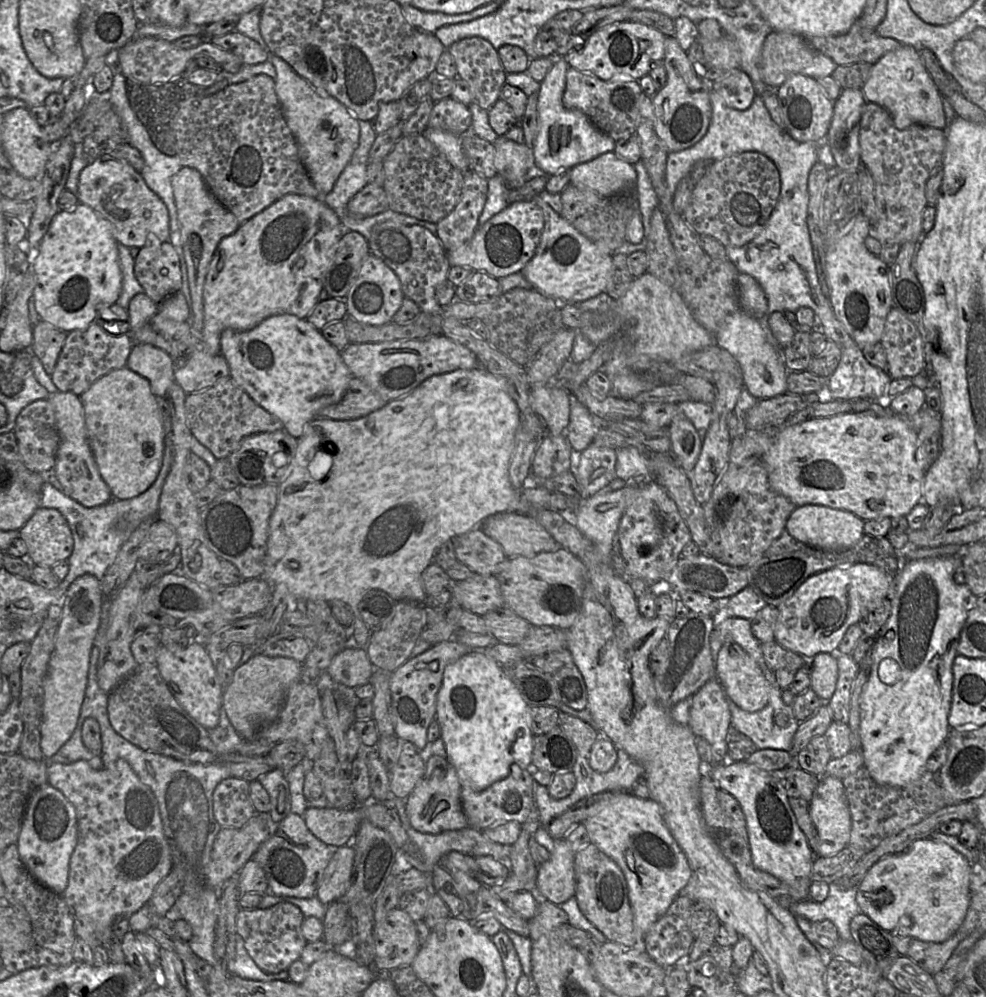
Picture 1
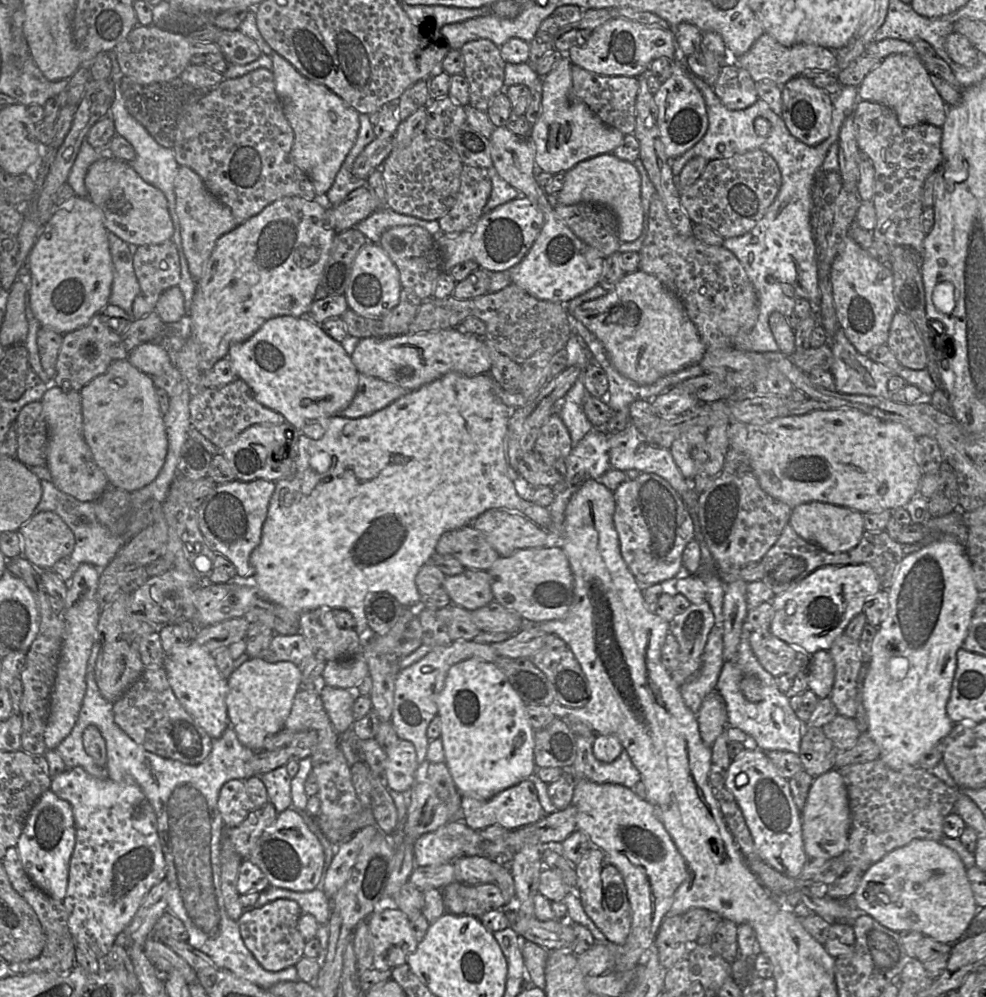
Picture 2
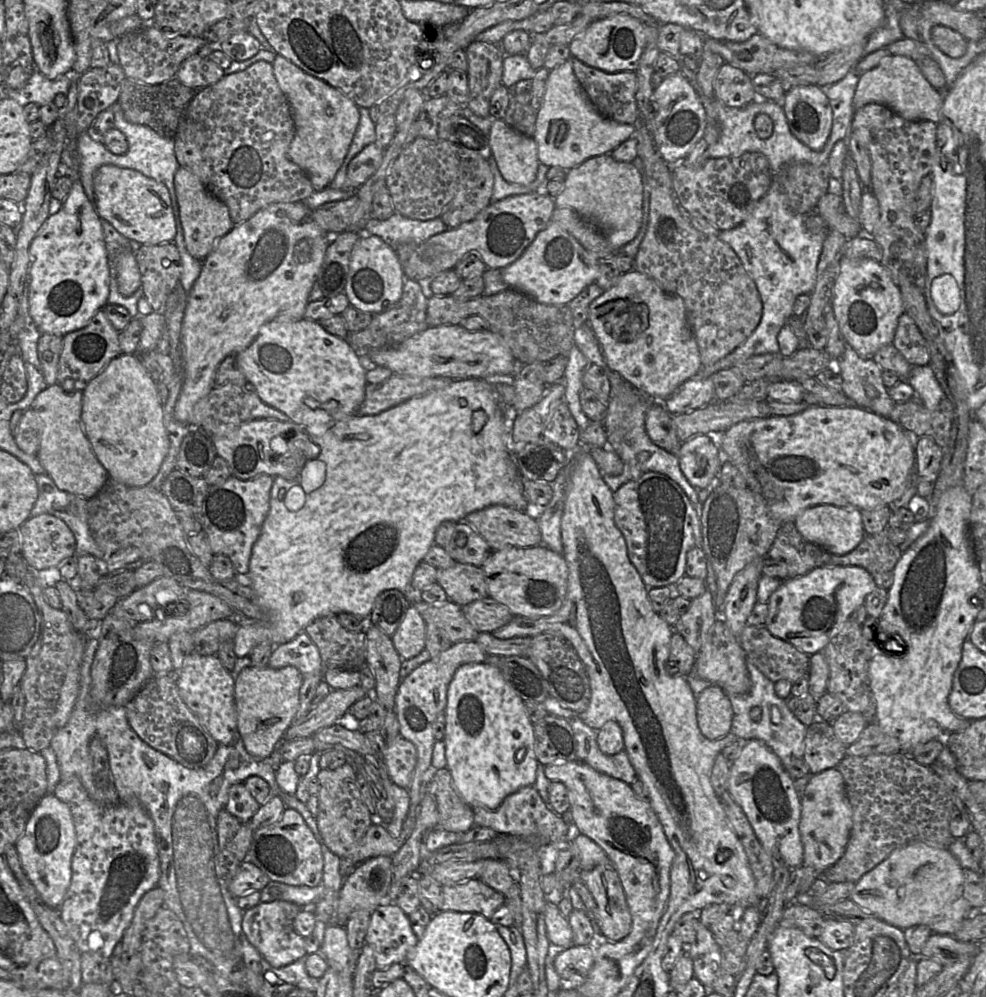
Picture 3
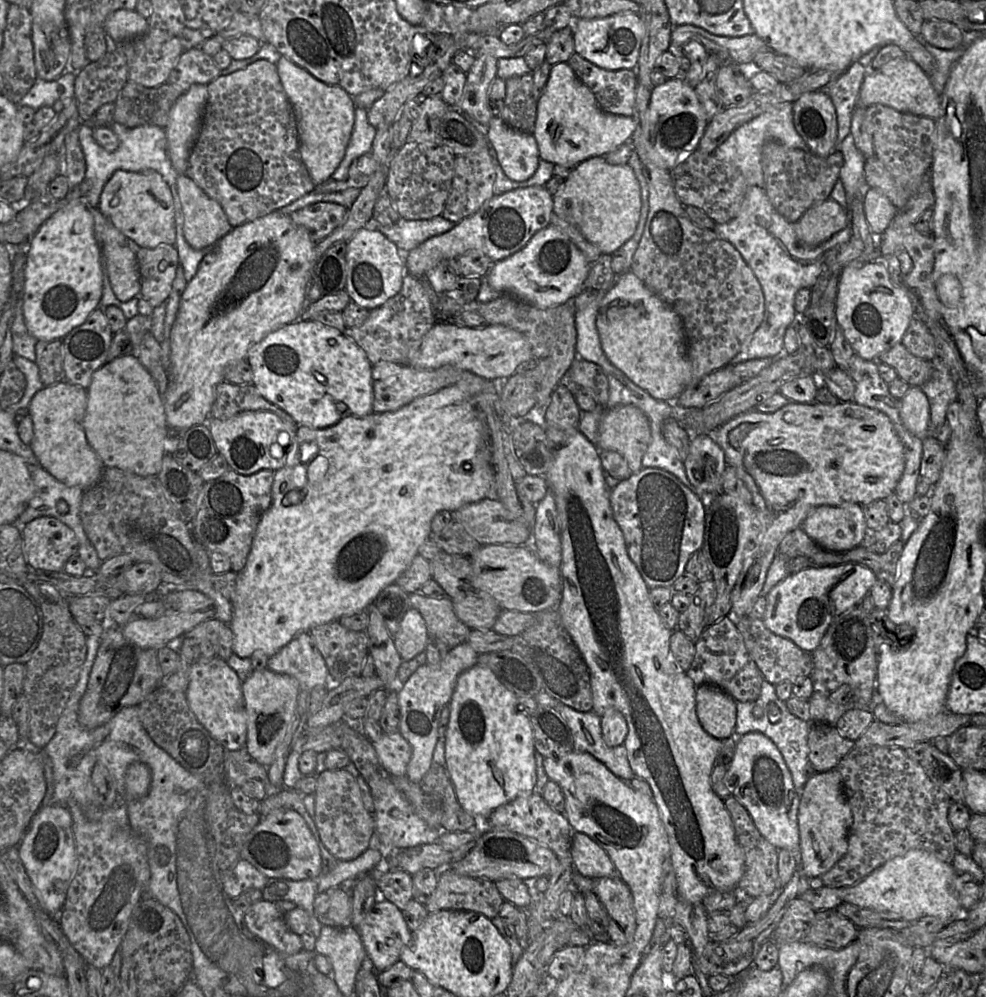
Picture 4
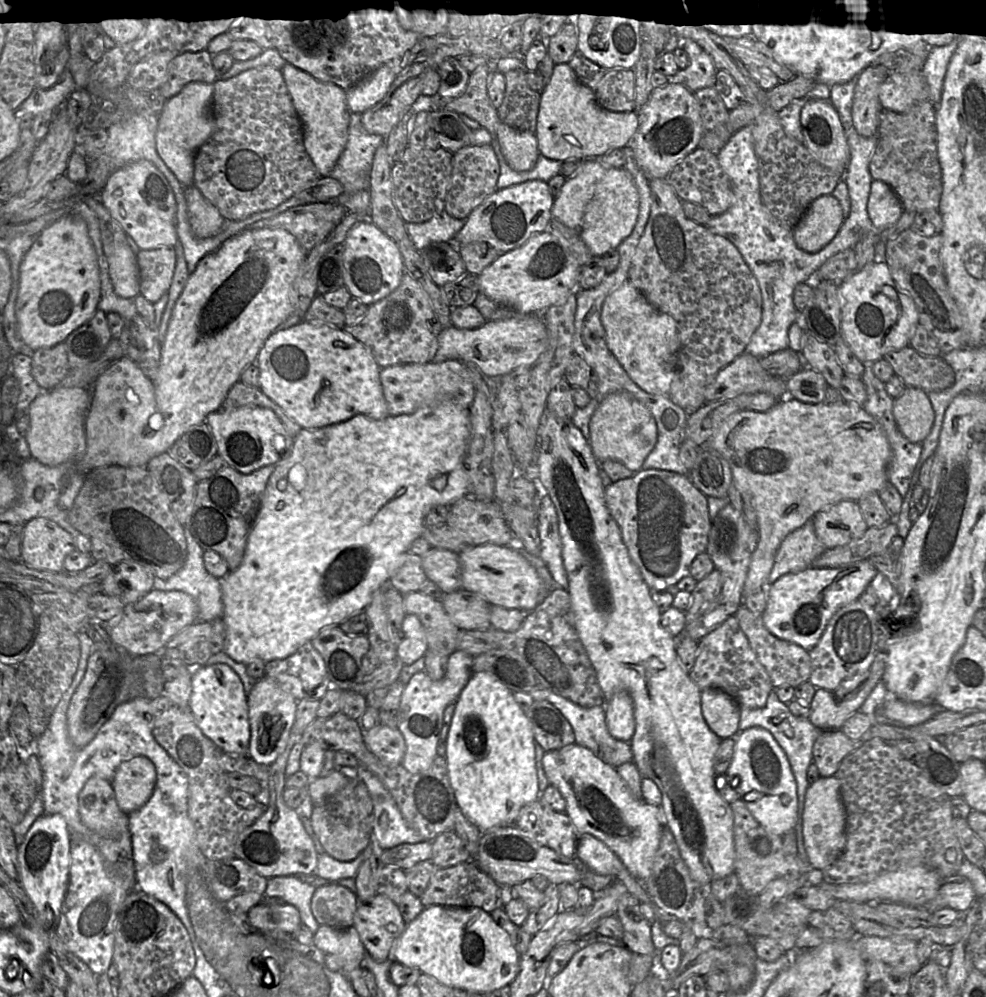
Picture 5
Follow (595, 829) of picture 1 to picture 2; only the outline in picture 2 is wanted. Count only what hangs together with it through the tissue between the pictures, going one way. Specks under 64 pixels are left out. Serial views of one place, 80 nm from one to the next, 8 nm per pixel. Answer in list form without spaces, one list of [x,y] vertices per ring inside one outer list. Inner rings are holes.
[[[579,778],[575,781],[572,805],[578,809],[577,829],[585,832],[590,838],[591,845],[599,848],[609,857],[624,880],[631,909],[631,931],[623,945],[608,943],[608,946],[619,970],[635,969],[654,944],[659,927],[672,905],[676,890],[688,877],[686,861],[657,817],[653,806],[646,799],[637,796],[633,789],[620,784],[598,784]]]

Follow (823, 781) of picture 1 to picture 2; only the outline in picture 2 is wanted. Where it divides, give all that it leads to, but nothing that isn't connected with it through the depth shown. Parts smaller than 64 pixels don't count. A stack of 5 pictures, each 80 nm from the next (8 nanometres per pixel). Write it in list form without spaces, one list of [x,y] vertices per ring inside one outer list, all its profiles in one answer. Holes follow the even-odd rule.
[[[838,769],[814,778],[802,810],[802,835],[809,860],[829,860],[841,856],[848,846],[851,811],[847,789]]]

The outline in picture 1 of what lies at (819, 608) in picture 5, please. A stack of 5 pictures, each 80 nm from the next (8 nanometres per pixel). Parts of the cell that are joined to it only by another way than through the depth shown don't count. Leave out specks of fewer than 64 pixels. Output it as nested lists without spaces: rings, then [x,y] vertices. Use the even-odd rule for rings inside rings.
[[[867,563],[840,565],[809,577],[795,593],[778,606],[779,616],[774,630],[775,641],[783,648],[811,660],[819,653],[835,653],[847,629],[860,623],[883,599],[889,597],[893,582],[880,568]]]

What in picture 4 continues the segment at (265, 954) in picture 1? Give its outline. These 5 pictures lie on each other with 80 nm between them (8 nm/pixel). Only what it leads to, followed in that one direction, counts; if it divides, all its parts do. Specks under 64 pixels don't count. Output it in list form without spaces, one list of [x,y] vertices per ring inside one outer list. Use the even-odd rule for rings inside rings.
[[[274,902],[254,904],[244,913],[244,921],[251,933],[282,954],[293,955],[303,949],[301,937],[289,929],[285,913]]]

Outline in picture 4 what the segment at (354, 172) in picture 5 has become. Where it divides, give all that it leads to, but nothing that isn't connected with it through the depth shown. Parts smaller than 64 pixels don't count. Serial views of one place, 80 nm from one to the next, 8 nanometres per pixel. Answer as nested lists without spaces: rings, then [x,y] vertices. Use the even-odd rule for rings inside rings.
[[[356,107],[350,141],[342,161],[331,176],[332,179],[346,181],[351,163],[358,157],[372,152],[375,134],[376,128],[368,121],[367,109]]]

